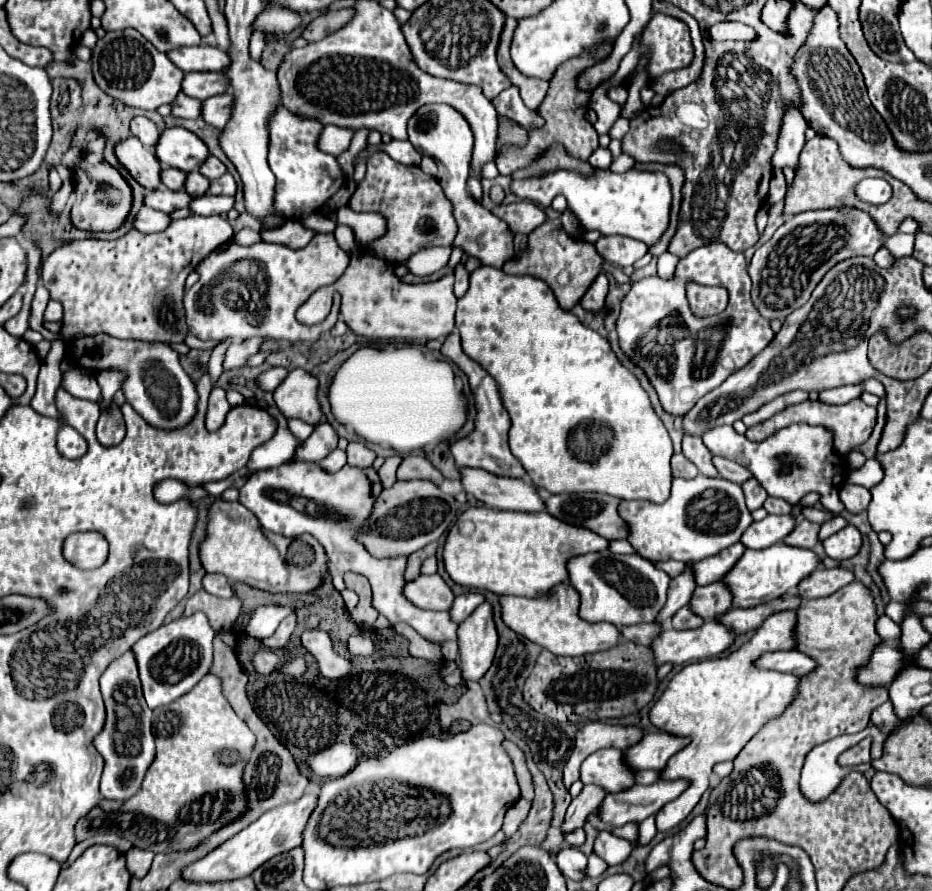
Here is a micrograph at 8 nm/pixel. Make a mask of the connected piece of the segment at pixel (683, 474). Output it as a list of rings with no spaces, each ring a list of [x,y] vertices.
[[[675,453],[671,457],[671,471],[673,471],[675,479],[679,479],[679,477],[681,479],[693,479],[693,477],[699,475],[697,467],[691,461],[687,461],[685,455],[681,455],[681,453]]]

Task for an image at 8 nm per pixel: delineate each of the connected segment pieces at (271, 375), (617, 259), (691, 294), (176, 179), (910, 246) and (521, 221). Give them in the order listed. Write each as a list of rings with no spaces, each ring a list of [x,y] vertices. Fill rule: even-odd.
[[[273,367],[273,369],[267,369],[263,373],[259,373],[255,377],[255,385],[263,391],[275,391],[275,387],[287,377],[287,369],[283,367]]]
[[[617,235],[599,237],[599,241],[595,243],[595,249],[605,261],[615,263],[619,267],[631,267],[635,261],[639,261],[649,251],[645,243],[639,243],[627,237],[617,237]]]
[[[687,283],[687,297],[695,315],[717,315],[727,307],[729,293],[723,287],[707,287],[699,283]]]
[[[161,167],[161,185],[165,185],[167,189],[179,191],[183,189],[183,171],[173,169],[173,167]]]
[[[895,233],[895,235],[885,239],[883,247],[887,247],[893,257],[911,257],[914,250],[914,241],[914,234]]]
[[[517,201],[511,205],[497,205],[493,209],[493,215],[503,219],[509,225],[509,229],[513,231],[513,235],[517,235],[517,233],[529,235],[535,227],[539,227],[545,221],[545,213],[529,201]]]

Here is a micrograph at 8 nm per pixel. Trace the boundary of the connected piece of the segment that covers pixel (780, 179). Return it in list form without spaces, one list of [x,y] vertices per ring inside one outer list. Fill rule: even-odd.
[[[781,169],[773,171],[773,177],[771,177],[771,183],[769,183],[769,195],[767,195],[767,201],[773,205],[777,201],[783,201],[785,197],[785,191],[787,191],[787,181],[785,181],[785,175]]]

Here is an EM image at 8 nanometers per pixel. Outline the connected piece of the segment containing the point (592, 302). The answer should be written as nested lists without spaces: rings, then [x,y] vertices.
[[[599,273],[599,275],[595,277],[595,281],[591,283],[591,287],[587,289],[587,293],[581,297],[581,301],[579,301],[581,307],[583,307],[585,311],[593,313],[593,315],[599,315],[601,309],[603,309],[603,305],[605,305],[607,287],[609,287],[609,283],[607,283],[605,273]]]

